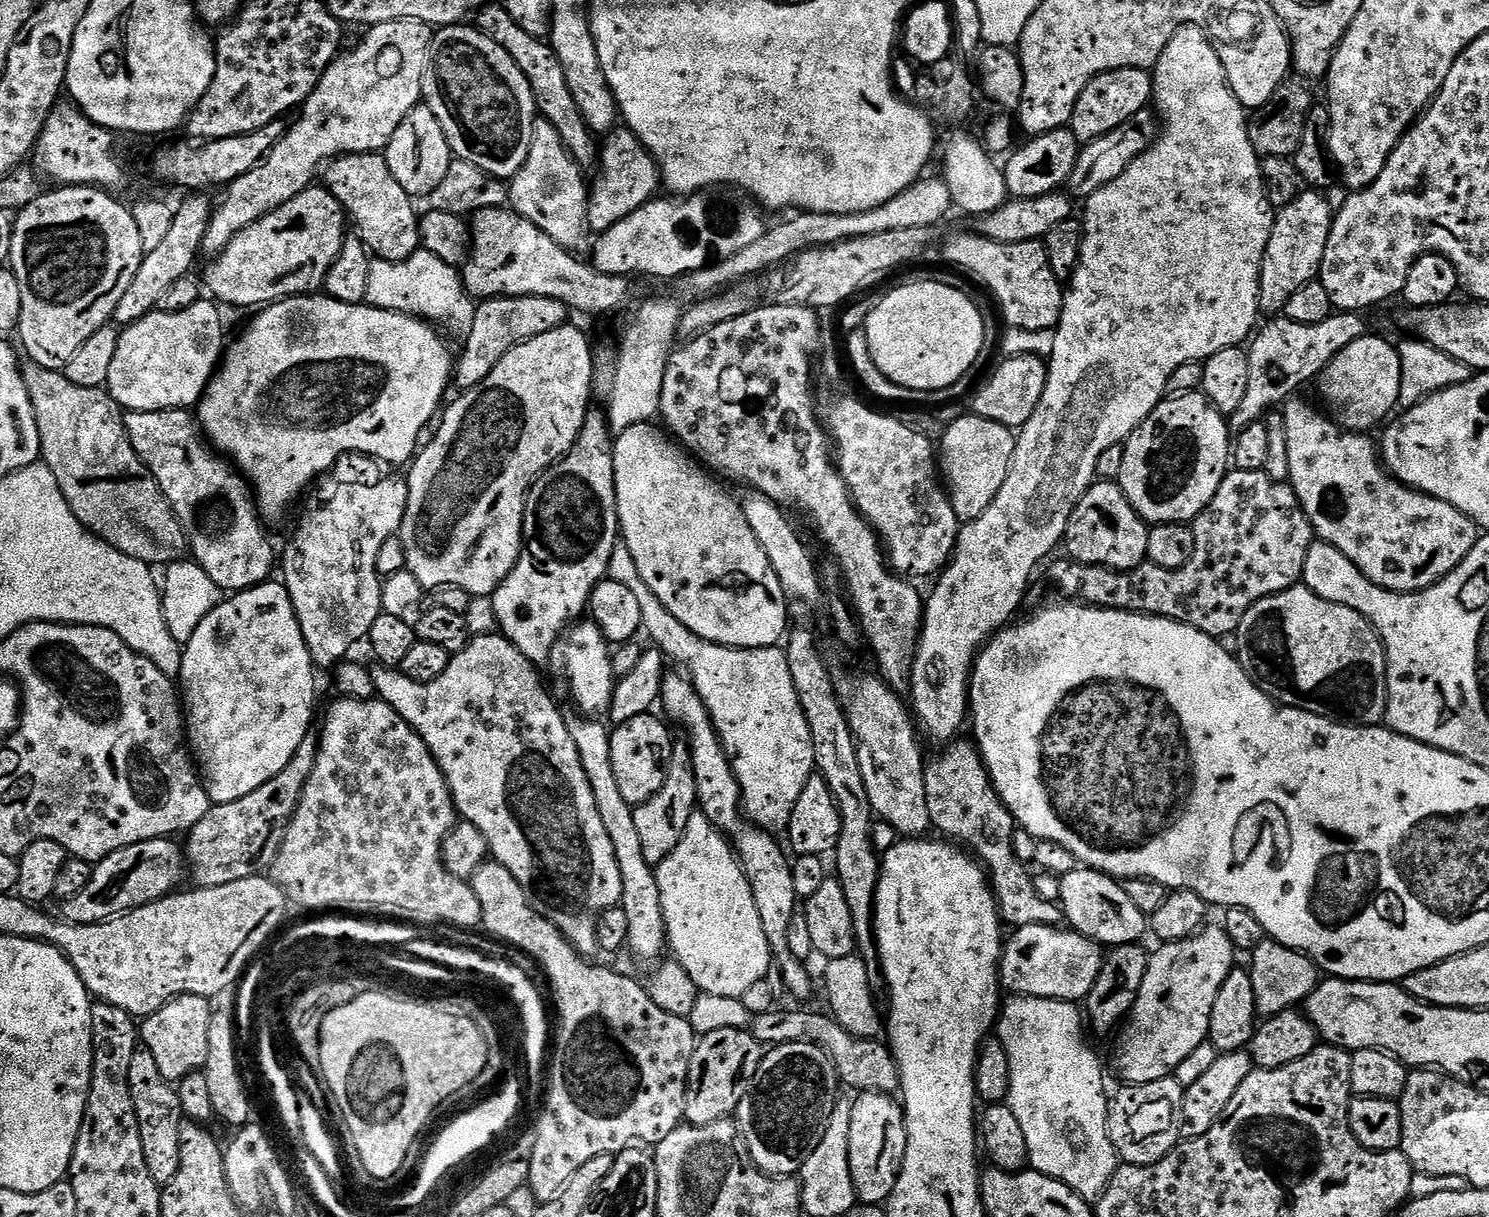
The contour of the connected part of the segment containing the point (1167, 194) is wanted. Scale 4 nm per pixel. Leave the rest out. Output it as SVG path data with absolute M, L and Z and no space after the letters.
M1197 24L1182 26L1174 34L1174 38L1166 42L1166 50L1162 50L1155 68L1151 69L1151 74L1151 103L1162 125L1160 135L1138 158L1134 158L1134 162L1130 162L1130 166L1126 166L1126 170L1122 170L1119 178L1114 178L1114 182L1102 186L1102 190L1098 190L1083 201L1084 237L1080 247L1080 261L1064 293L1062 318L1054 329L1056 333L1054 350L1046 360L1048 377L1041 401L1034 408L1030 420L1019 429L1010 470L1006 474L1006 482L1002 482L1002 490L998 490L994 502L990 502L990 506L982 510L978 519L969 520L961 527L960 536L956 540L956 551L939 573L940 581L933 586L932 593L927 593L926 596L924 624L920 627L920 643L916 646L916 657L912 663L910 712L919 735L925 741L928 739L930 743L936 744L935 746L947 746L961 735L960 727L963 724L965 727L966 717L970 712L970 681L977 655L1019 610L1020 603L1024 600L1024 591L1032 580L1032 571L1040 563L1043 565L1053 555L1051 552L1056 547L1058 549L1061 547L1064 531L1070 522L1070 514L1074 514L1074 506L1078 506L1078 502L1088 493L1088 489L1097 479L1096 467L1099 456L1105 450L1110 450L1110 446L1123 444L1136 427L1159 406L1160 401L1165 399L1170 374L1174 374L1178 366L1203 362L1218 354L1218 350L1241 347L1253 335L1257 327L1256 316L1261 315L1260 267L1266 254L1266 242L1270 242L1270 230L1274 230L1277 209L1268 201L1264 189L1264 179L1260 169L1261 157L1256 155L1254 146L1250 146L1249 117L1246 115L1246 109L1240 105L1234 90L1228 84L1222 58L1218 58L1211 40Z

